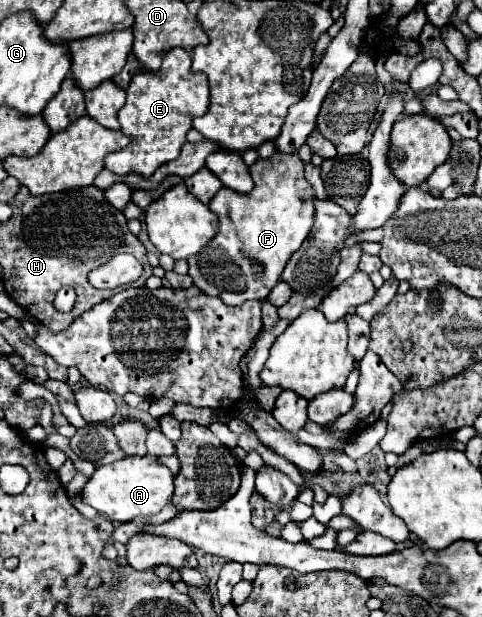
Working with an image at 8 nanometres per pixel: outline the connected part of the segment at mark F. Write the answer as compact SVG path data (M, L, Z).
M276 152L272 158L258 158L250 166L250 174L254 180L254 190L250 194L220 188L220 192L212 198L210 210L218 216L218 234L198 252L198 256L188 258L188 276L194 280L194 286L208 296L218 296L228 306L238 306L248 300L262 300L270 294L270 290L278 284L286 262L290 260L290 254L294 254L294 250L298 250L310 234L314 218L314 190L304 178L304 162L298 154Z

